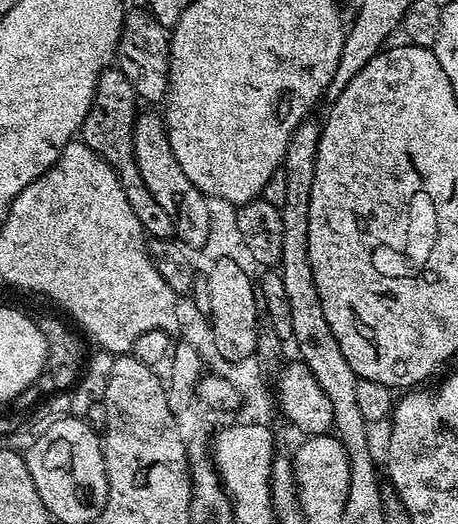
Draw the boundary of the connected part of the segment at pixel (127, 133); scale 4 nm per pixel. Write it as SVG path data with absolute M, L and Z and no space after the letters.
M107 68L100 76L98 87L94 93L94 103L84 120L80 131L81 141L88 148L95 150L110 167L117 172L118 179L128 196L128 204L132 204L132 212L136 212L136 220L140 220L143 230L151 239L175 237L174 221L160 204L148 192L144 184L144 176L140 176L140 168L134 159L134 122L140 113L140 99L132 88L128 76L117 68Z

